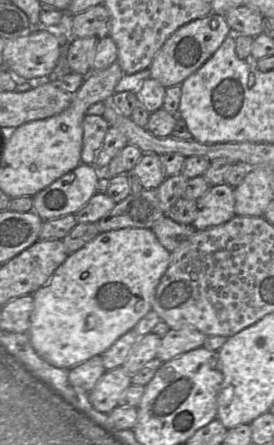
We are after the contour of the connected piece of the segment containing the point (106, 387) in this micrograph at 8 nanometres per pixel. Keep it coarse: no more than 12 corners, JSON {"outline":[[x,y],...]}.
{"outline":[[123,367],[105,371],[88,393],[105,414],[116,408],[131,376]]}

